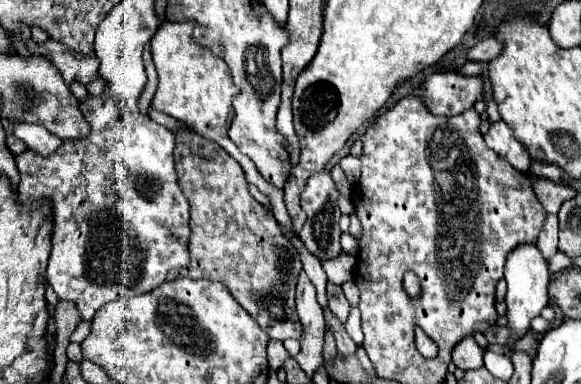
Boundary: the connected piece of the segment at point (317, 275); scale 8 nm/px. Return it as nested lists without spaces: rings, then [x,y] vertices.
[[[282,226],[280,227],[287,239],[297,249],[303,265],[303,270],[306,271],[309,279],[316,287],[317,301],[320,303],[322,310],[328,309],[328,299],[326,295],[327,276],[322,268],[321,261],[307,250],[298,236],[290,234],[290,232],[284,230]]]

